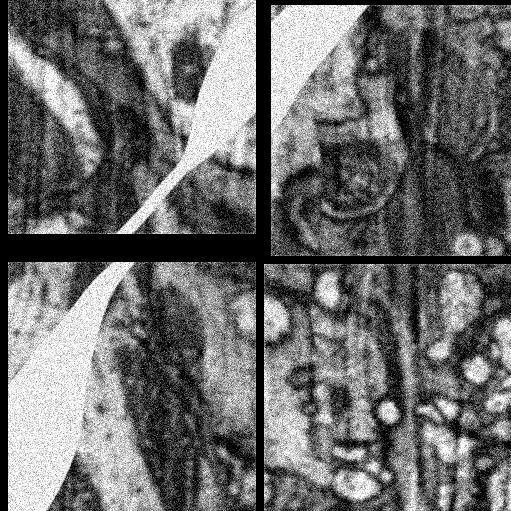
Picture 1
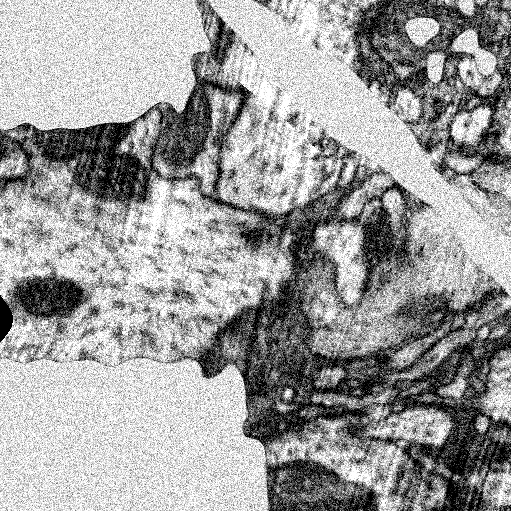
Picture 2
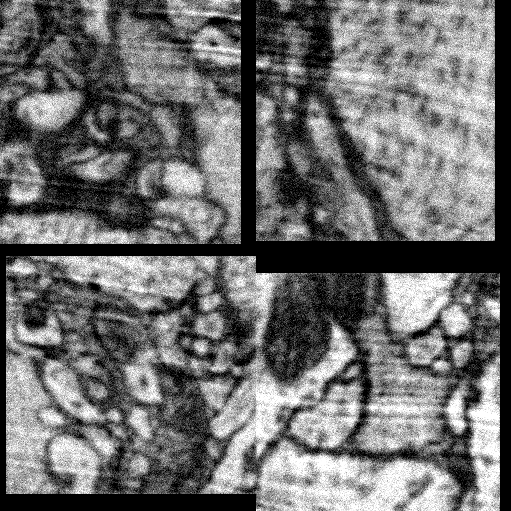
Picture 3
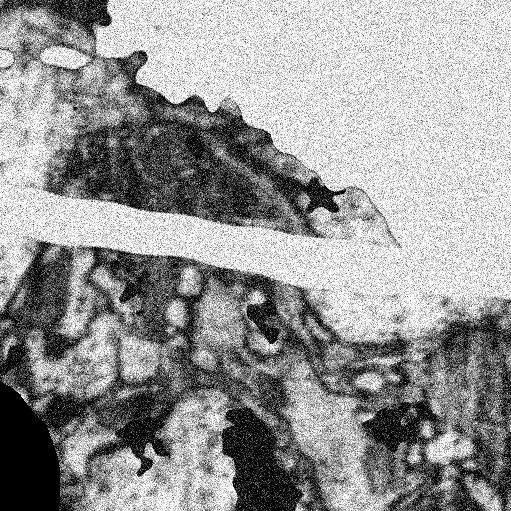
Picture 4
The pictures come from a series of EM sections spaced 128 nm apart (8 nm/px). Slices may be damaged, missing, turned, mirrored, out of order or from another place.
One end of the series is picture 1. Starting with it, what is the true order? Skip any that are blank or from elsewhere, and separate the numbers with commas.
1, 4, 2, 3

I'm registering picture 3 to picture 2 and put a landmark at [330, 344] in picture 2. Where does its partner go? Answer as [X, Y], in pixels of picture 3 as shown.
[124, 7]

